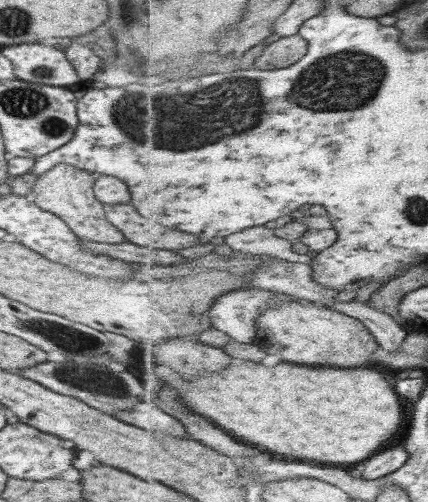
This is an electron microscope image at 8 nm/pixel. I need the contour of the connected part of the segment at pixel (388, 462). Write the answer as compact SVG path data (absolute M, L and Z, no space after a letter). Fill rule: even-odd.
M398 445L382 455L376 455L376 459L370 459L366 469L363 470L363 478L367 480L379 480L384 476L396 473L399 469L408 465L411 453L407 445Z

